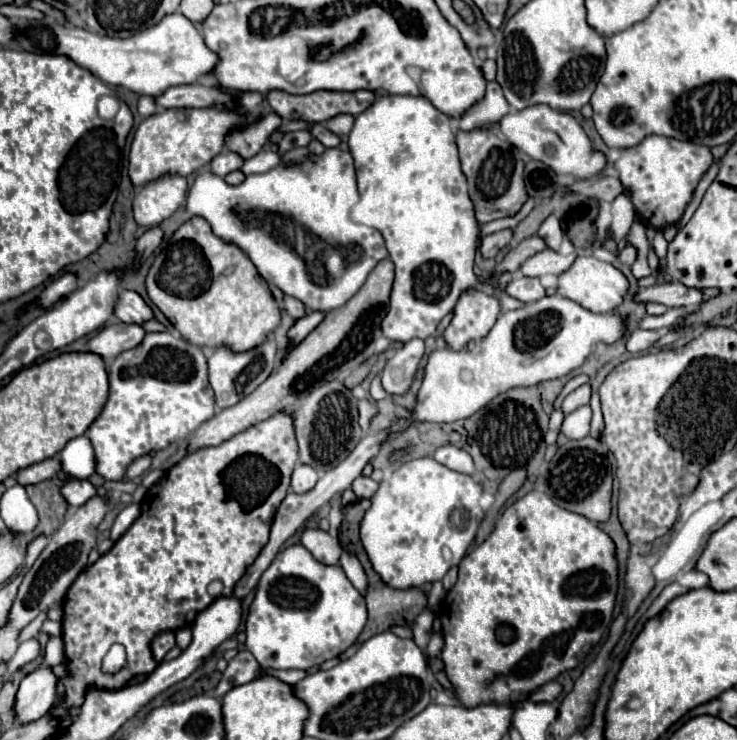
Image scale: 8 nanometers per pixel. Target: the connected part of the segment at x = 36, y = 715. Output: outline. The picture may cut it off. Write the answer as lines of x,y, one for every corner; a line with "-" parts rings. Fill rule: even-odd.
48,667
36,669
26,679
22,679
14,703
16,721
32,723
44,717
56,703
56,687
58,679

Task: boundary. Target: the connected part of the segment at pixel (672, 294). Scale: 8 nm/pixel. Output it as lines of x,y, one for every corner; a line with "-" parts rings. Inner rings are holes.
678,281
642,289
638,293
638,301
644,301
644,303
654,301
654,303
662,303
666,307
698,307
704,303
700,289
686,287

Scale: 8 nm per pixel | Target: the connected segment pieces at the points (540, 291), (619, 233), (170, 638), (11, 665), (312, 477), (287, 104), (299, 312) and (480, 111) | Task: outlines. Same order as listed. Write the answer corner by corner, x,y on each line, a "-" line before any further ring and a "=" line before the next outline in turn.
514,279
508,287
506,293
522,303
532,303
534,299
542,299
542,295
546,295
544,287
540,285
540,279
534,279
534,283
530,283
530,279
=
620,194
617,197
617,200
612,202
612,222
610,225
610,234
611,237
614,237
614,241
622,241
626,235
628,235
628,231
630,231
630,227
632,227
632,223
634,223
634,205
632,205
632,201
630,198
624,194
=
164,631
160,635
156,635
154,643
152,643
152,651
154,651
154,659
156,661
162,661
164,655
176,645
176,639
174,639
174,633
172,631
=
28,639
28,641
20,643
20,647
18,647
16,655
8,661
8,675
10,675
10,673
14,673
14,671
18,671
22,665
26,665
26,663
34,661
38,655
40,655
38,639
=
298,463
294,467
294,473
292,473
292,491
294,493
308,493
318,481
318,475
312,467
306,467
302,463
=
270,91
268,103
282,119
302,119
308,123
328,121
334,115
360,115
374,101
372,91
316,91
310,95
290,95
286,91
=
290,295
284,297
284,307
286,307
286,313
288,313
292,319
300,319
300,317
306,315
304,303
298,301
298,299
294,299
294,297
290,297
=
490,81
486,87
486,97
458,119
458,127
464,131
470,131
482,125
488,127
492,121
500,121
508,111
510,107
508,107
508,101
504,99
502,87
496,81

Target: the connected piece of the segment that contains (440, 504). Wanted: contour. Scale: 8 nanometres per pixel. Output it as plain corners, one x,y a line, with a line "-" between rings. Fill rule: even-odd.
428,457
404,463
388,479
380,481
380,487
372,497
372,507
362,519
360,539
376,573
384,579
384,583
396,589
422,587
424,581
440,581
450,567
458,565
474,541
478,525
484,517
484,511
478,507
480,495
482,487
472,477
452,471

